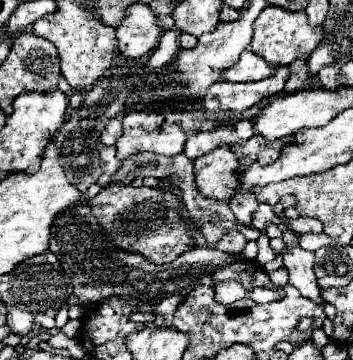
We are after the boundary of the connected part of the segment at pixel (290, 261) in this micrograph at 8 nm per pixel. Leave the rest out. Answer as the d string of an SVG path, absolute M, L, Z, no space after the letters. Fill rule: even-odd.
M287 230L283 234L283 242L287 246L283 260L285 260L285 268L289 272L289 284L293 284L301 292L301 296L305 296L317 304L325 304L325 300L321 298L321 288L317 284L317 276L313 272L315 256L297 246L297 234L293 234L291 230Z

